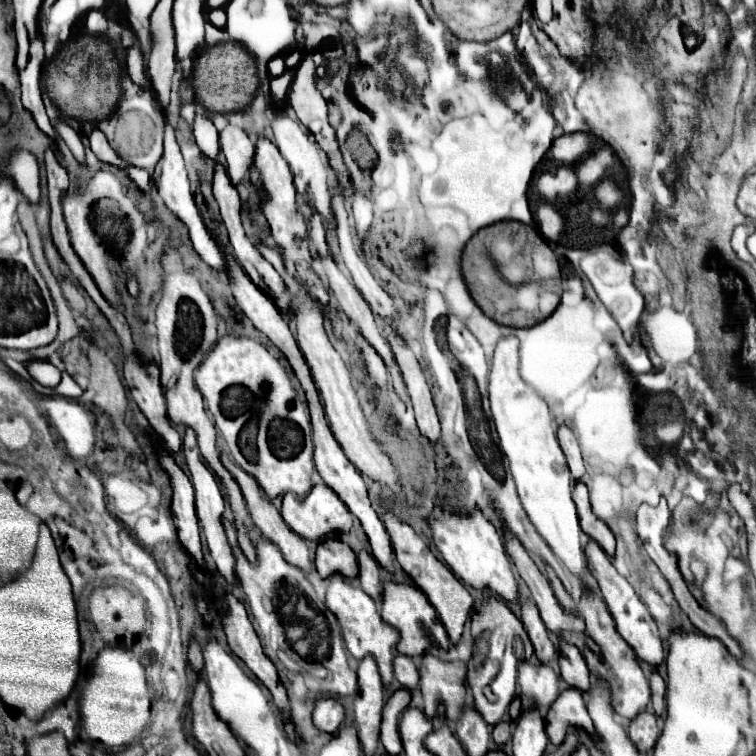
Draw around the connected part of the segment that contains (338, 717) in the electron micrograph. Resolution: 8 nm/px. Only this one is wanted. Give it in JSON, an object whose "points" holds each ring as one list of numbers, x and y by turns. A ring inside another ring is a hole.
{"points":[[324,697,320,701,316,701,314,705,314,713,312,713,312,719,314,719,314,725,330,735,334,735,342,721,344,721,344,707,340,705,338,699,332,699,332,697]]}

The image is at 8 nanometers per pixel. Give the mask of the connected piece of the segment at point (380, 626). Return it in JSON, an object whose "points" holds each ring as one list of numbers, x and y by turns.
{"points":[[336,573,336,575,330,577,330,587,328,587,328,593,326,593,326,607,336,615,338,623,340,623,342,639,344,639,346,649,350,651,350,655,354,659,362,659,366,655,372,655,378,663,384,689,390,689,390,685,394,681,392,661,396,657,396,643,398,643,400,637,398,637,398,631,382,619,382,615,380,615,376,603,372,601,372,597,368,597,362,589,354,587,348,579,344,579,342,575]]}

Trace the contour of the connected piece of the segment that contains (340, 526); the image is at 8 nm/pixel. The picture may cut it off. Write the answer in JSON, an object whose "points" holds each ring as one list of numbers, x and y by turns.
{"points":[[314,485,306,499,296,499,292,493,286,493,282,499,282,517,286,525,300,537,310,539,310,541,326,541,326,539,338,539,340,535,346,535,352,529,352,513,342,505,338,495,330,491,330,487]]}

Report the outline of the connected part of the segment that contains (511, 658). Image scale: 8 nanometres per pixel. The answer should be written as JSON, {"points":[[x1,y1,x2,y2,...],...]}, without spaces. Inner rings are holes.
{"points":[[488,597,484,599,482,607,474,611,472,615,472,657,468,661,468,677,466,683,470,687,472,693,472,705,474,709,482,715,482,719,486,719,488,725,498,725,508,711,508,705,514,699,516,693,516,671,520,661,530,661,532,657,532,643,522,627,522,623,518,621,518,617,512,613,512,609,496,597],[482,633,488,633,488,653,482,659,482,663,478,663,474,659,476,651,474,651,474,643,478,641,478,637],[514,639,522,639,524,643,524,655,522,659,514,653]]}

